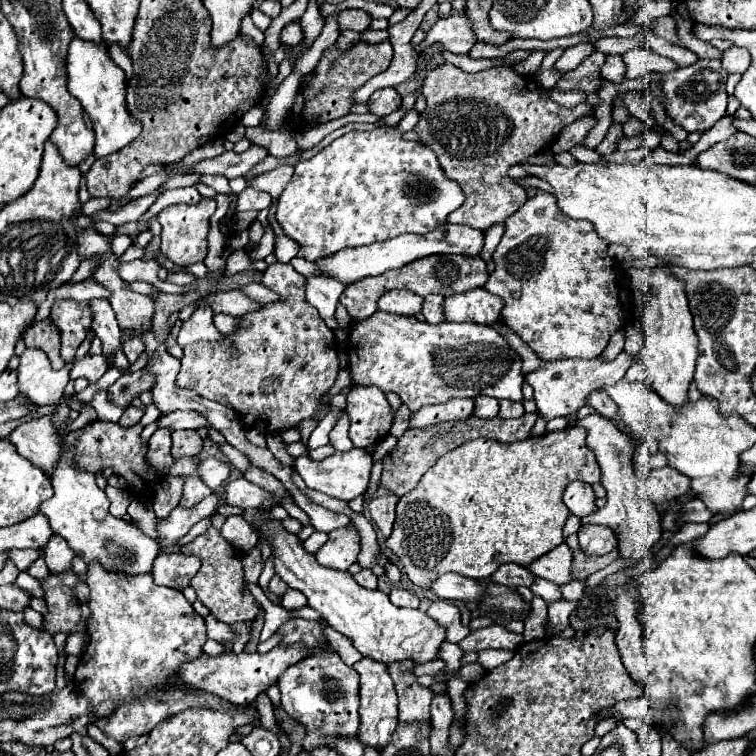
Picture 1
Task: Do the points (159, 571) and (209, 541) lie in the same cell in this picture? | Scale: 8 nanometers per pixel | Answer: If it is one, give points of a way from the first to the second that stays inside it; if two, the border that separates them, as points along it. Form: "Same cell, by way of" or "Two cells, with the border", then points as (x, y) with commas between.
Two cells, with the border (181, 551), (184, 554), (186, 554)

